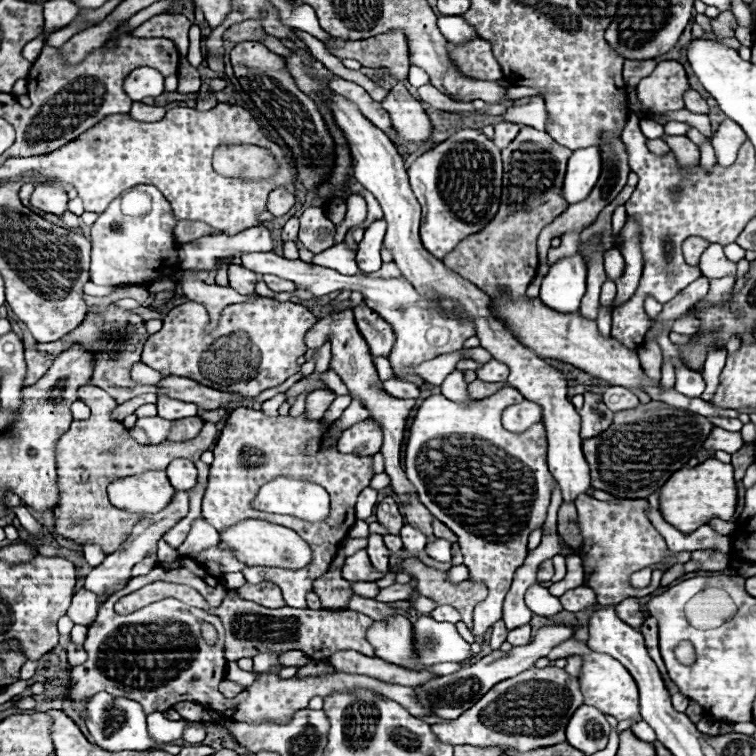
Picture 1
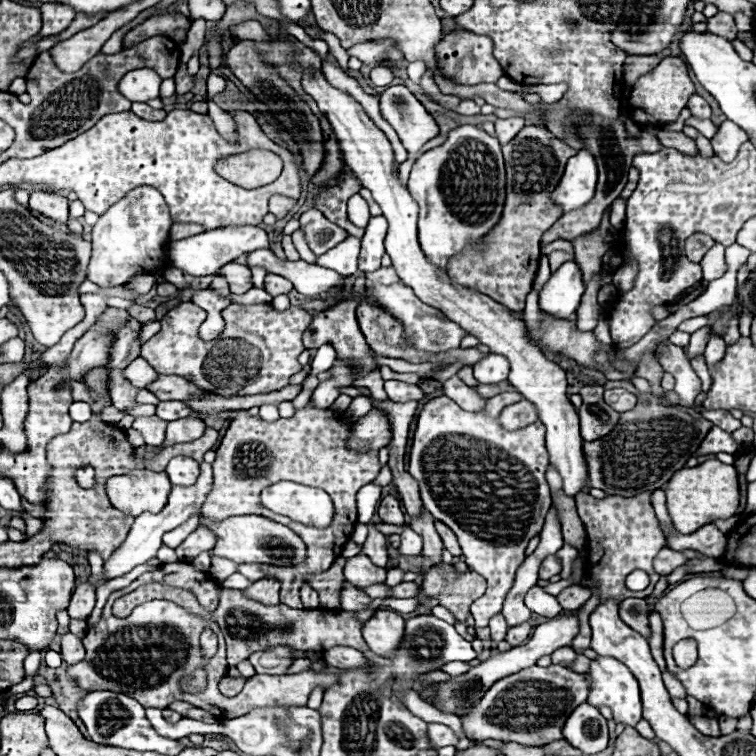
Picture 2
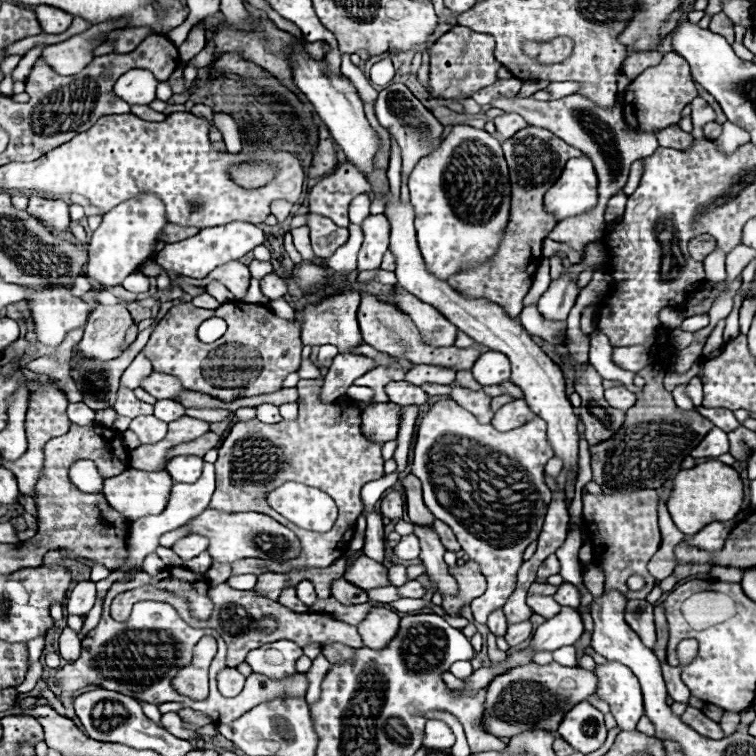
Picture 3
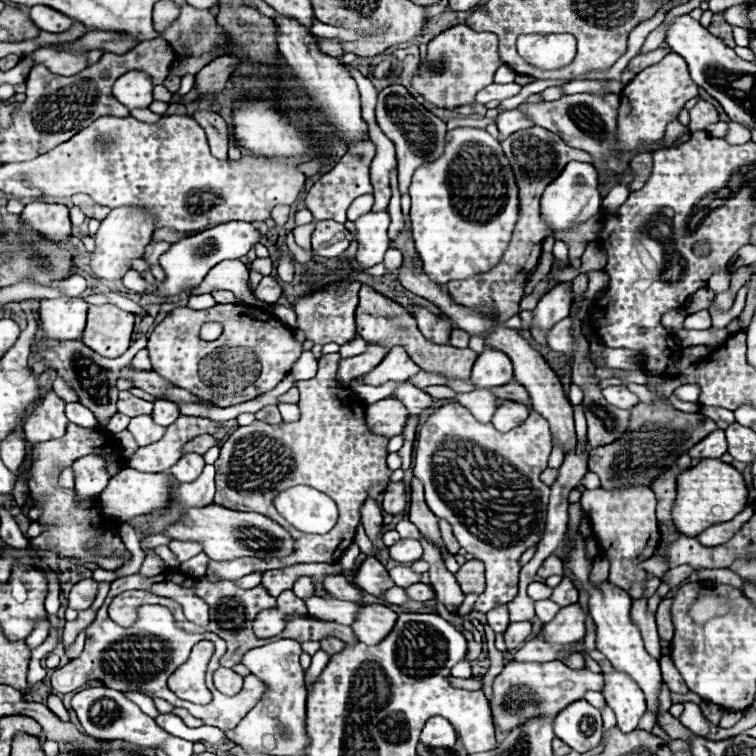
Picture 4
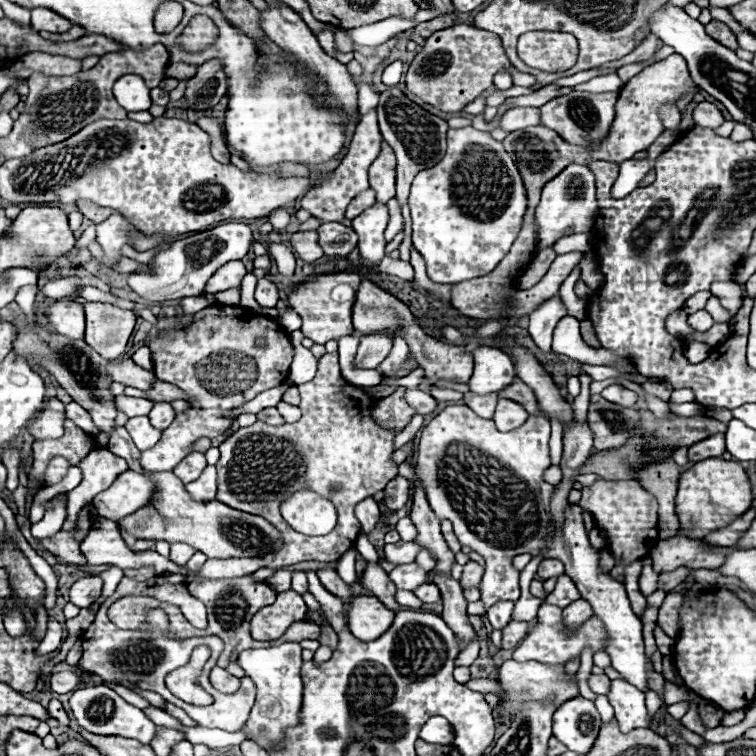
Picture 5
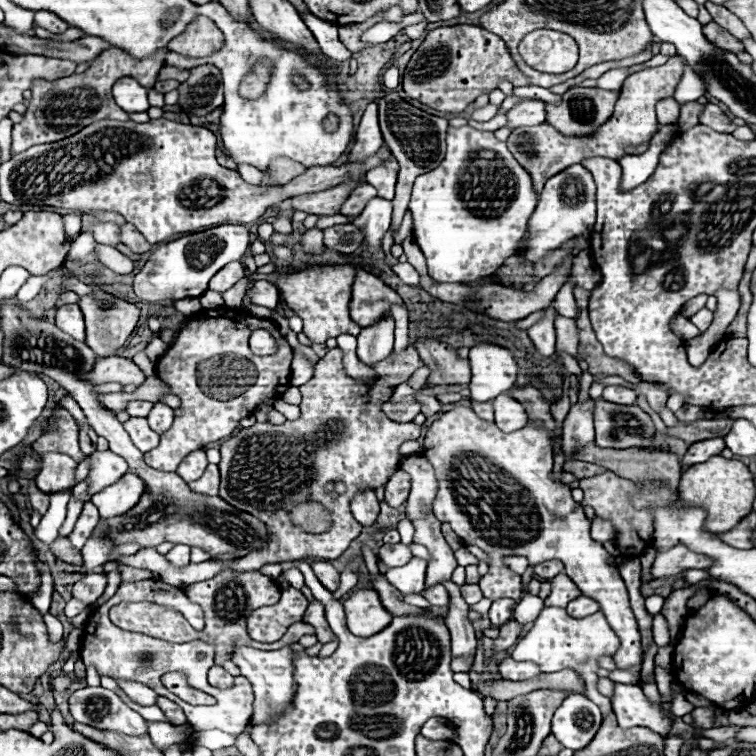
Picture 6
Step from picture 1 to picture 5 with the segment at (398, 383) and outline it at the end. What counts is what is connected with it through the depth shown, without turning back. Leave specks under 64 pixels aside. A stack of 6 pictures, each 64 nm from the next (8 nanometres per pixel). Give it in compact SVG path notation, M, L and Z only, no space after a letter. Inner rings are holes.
M418 388L416 390L406 390L404 398L410 406L414 406L416 414L430 414L436 408L436 400L428 392L422 392Z

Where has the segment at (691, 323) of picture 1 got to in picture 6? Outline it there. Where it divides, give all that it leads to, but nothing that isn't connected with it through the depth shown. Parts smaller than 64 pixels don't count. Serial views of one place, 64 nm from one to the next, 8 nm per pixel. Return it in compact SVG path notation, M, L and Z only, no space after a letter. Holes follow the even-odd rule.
M702 308L698 314L694 314L694 318L690 318L690 322L692 322L700 332L706 332L708 326L712 324L712 318L714 318L714 314L712 314L710 310Z

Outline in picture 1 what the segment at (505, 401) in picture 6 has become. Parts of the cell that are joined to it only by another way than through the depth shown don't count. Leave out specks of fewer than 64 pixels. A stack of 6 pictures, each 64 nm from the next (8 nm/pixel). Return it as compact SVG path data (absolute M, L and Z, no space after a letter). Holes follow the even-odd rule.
M524 400L520 404L508 406L502 412L502 424L506 430L514 432L514 434L522 434L526 432L530 426L538 424L542 420L542 408L530 400Z

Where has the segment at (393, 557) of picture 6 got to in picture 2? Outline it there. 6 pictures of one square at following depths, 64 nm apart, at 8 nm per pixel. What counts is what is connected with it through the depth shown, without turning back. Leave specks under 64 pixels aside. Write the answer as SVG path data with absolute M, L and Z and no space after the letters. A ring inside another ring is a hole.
M404 528L404 532L400 534L402 536L402 544L400 544L400 554L404 556L420 556L422 552L422 536L416 534L412 528Z

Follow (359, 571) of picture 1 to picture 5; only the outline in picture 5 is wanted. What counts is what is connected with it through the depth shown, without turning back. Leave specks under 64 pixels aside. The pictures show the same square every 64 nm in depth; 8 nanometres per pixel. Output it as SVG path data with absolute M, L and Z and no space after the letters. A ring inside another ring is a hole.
M368 564L362 578L360 578L360 584L372 594L376 596L380 602L384 602L390 610L398 612L400 606L398 602L394 600L394 592L396 592L396 586L390 582L388 574L380 568L380 564Z

